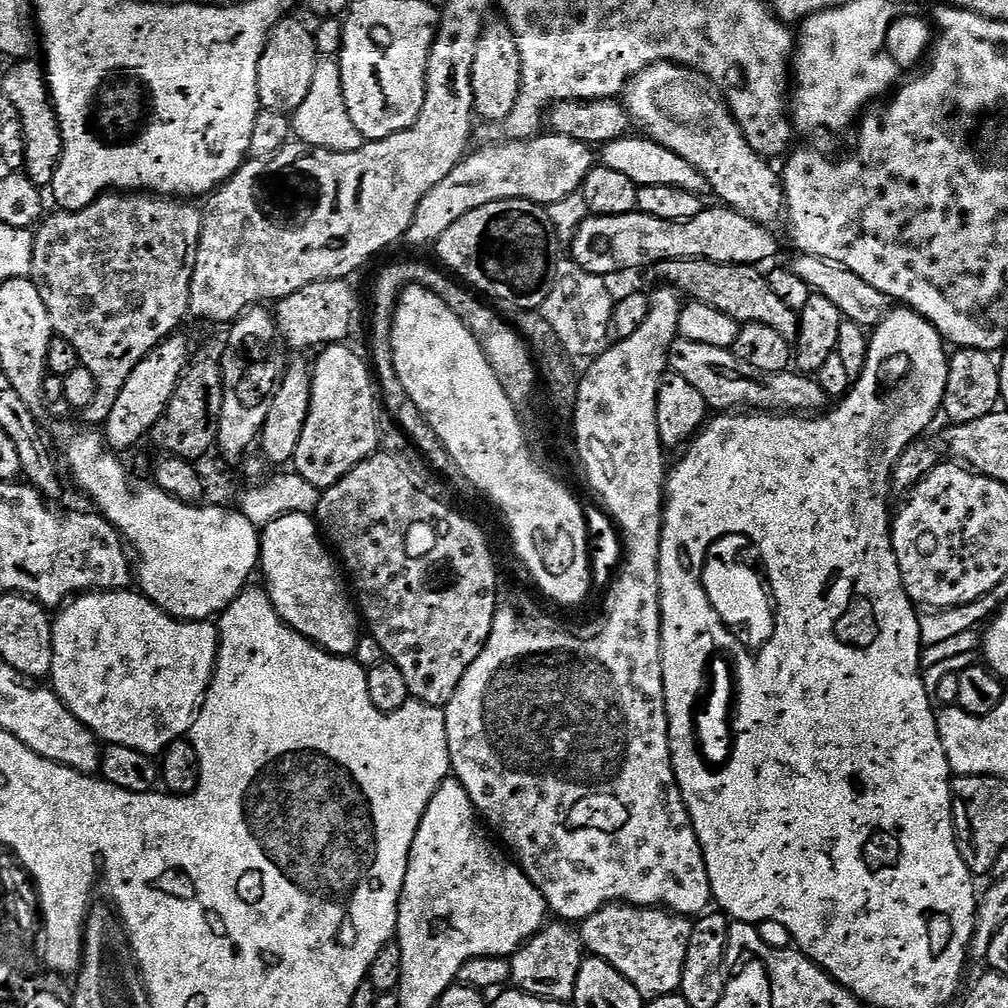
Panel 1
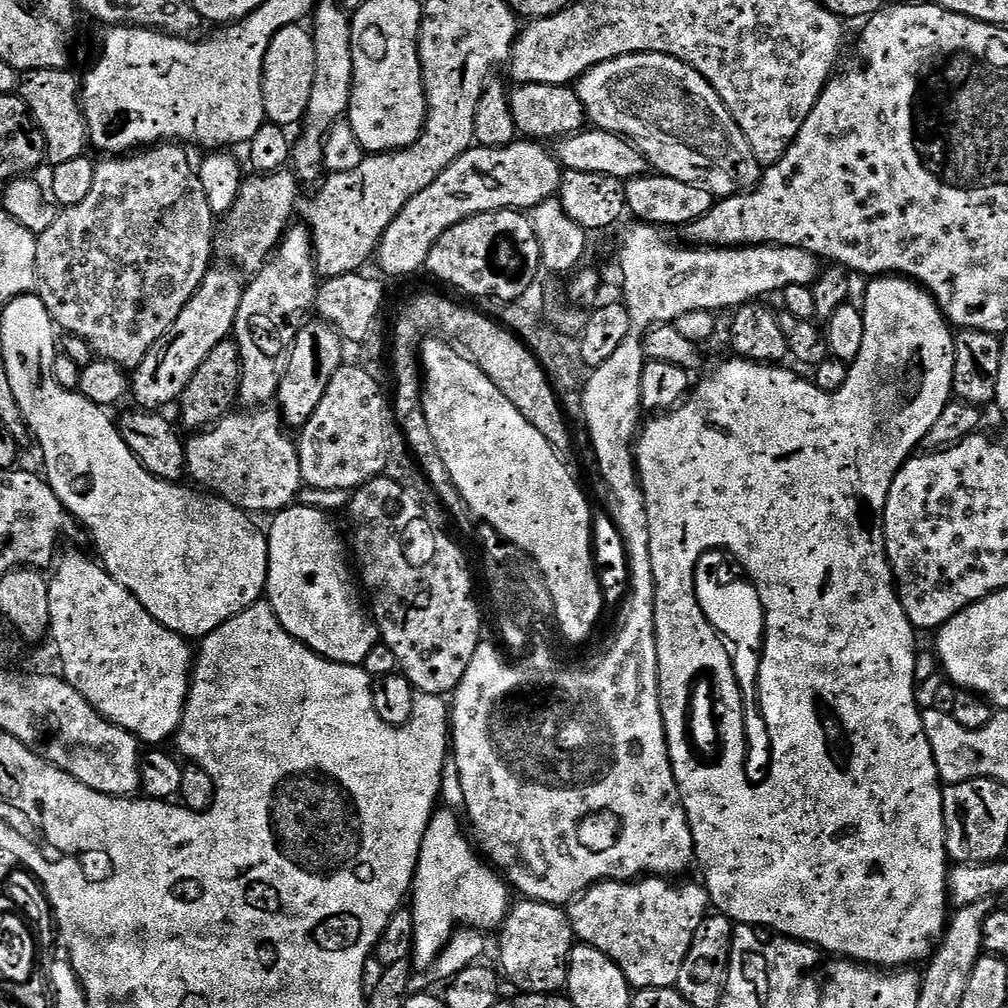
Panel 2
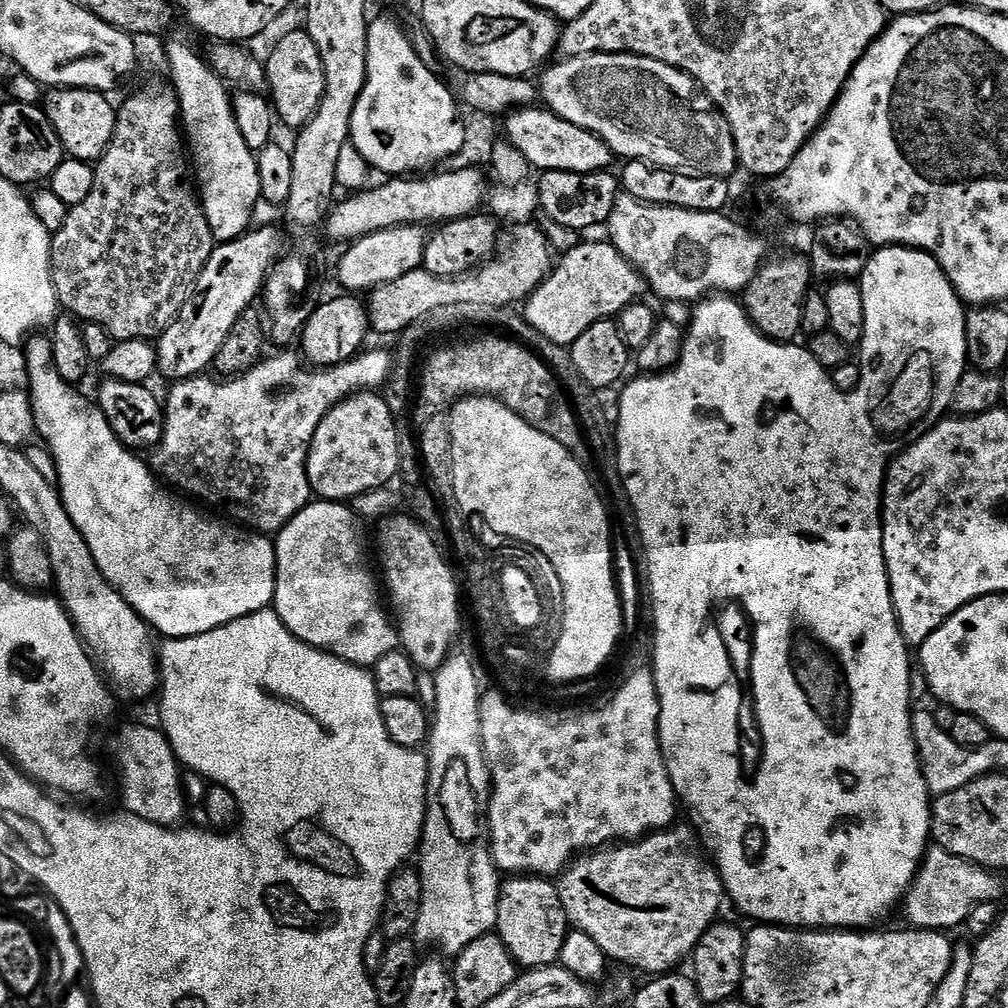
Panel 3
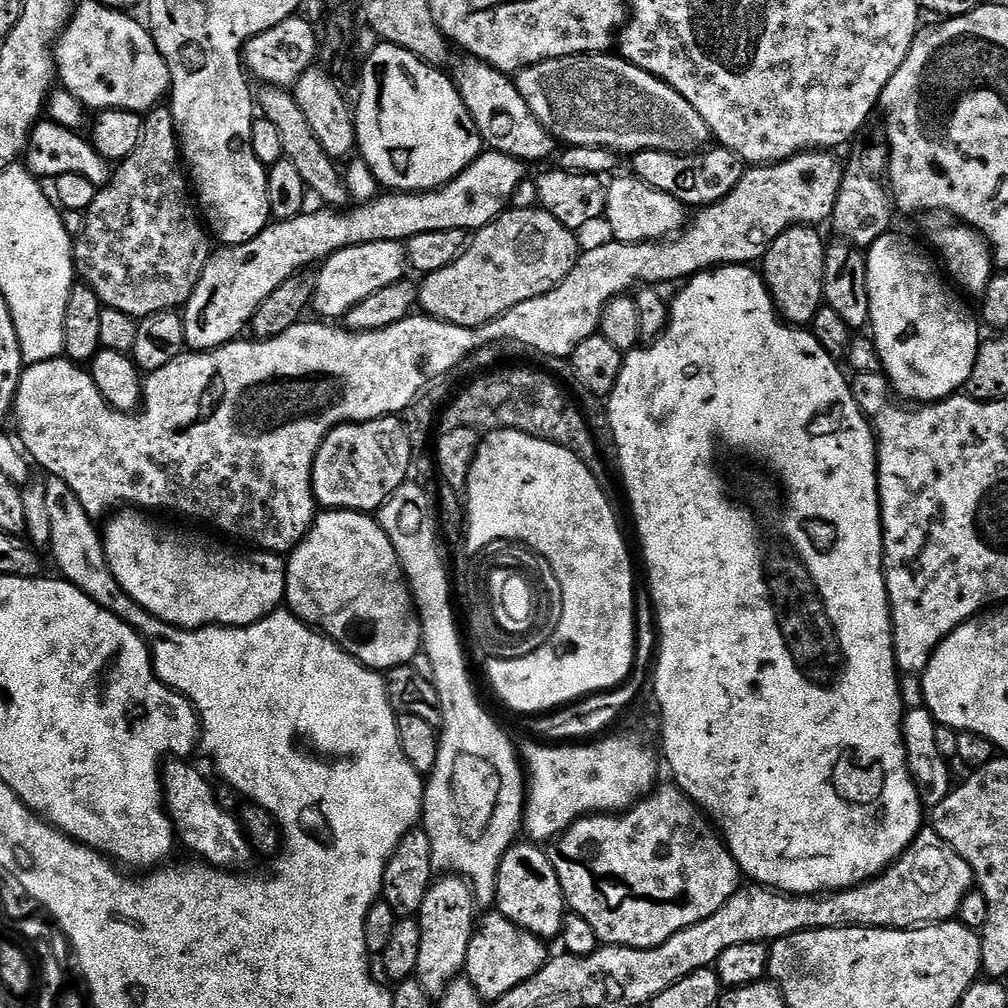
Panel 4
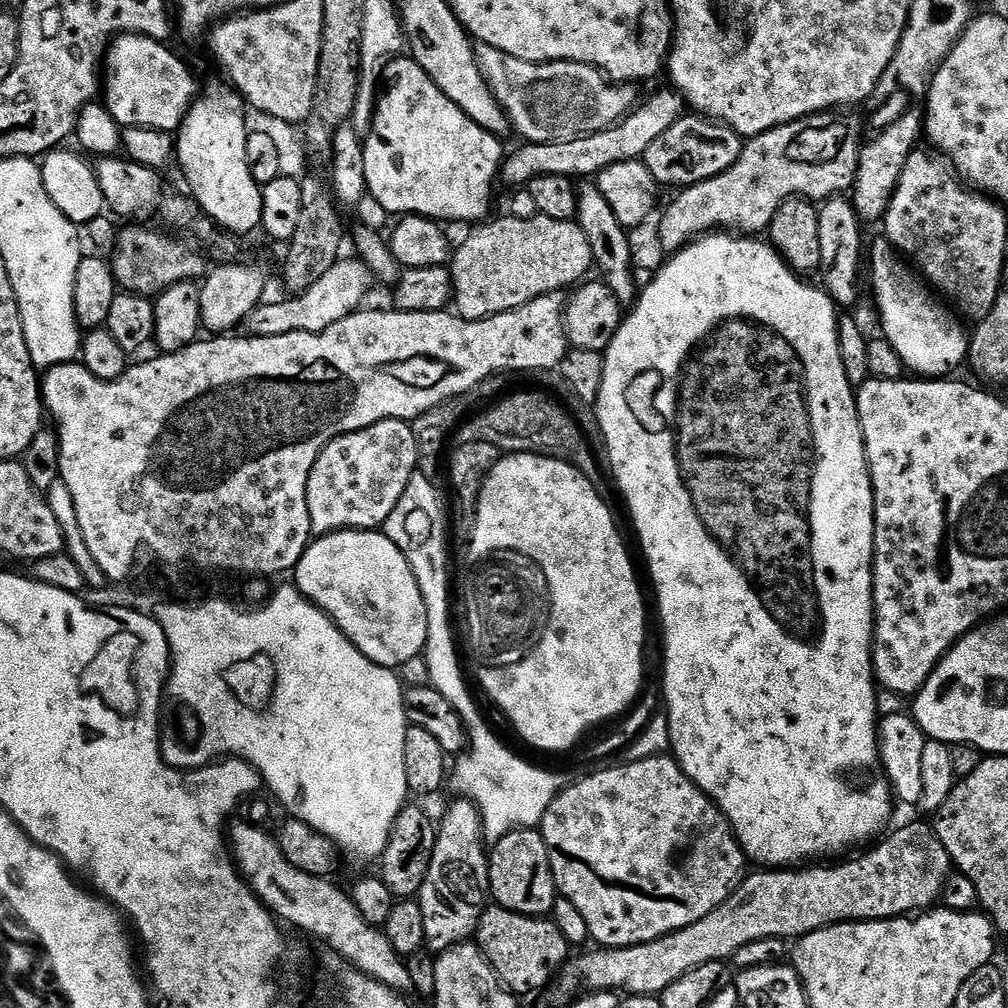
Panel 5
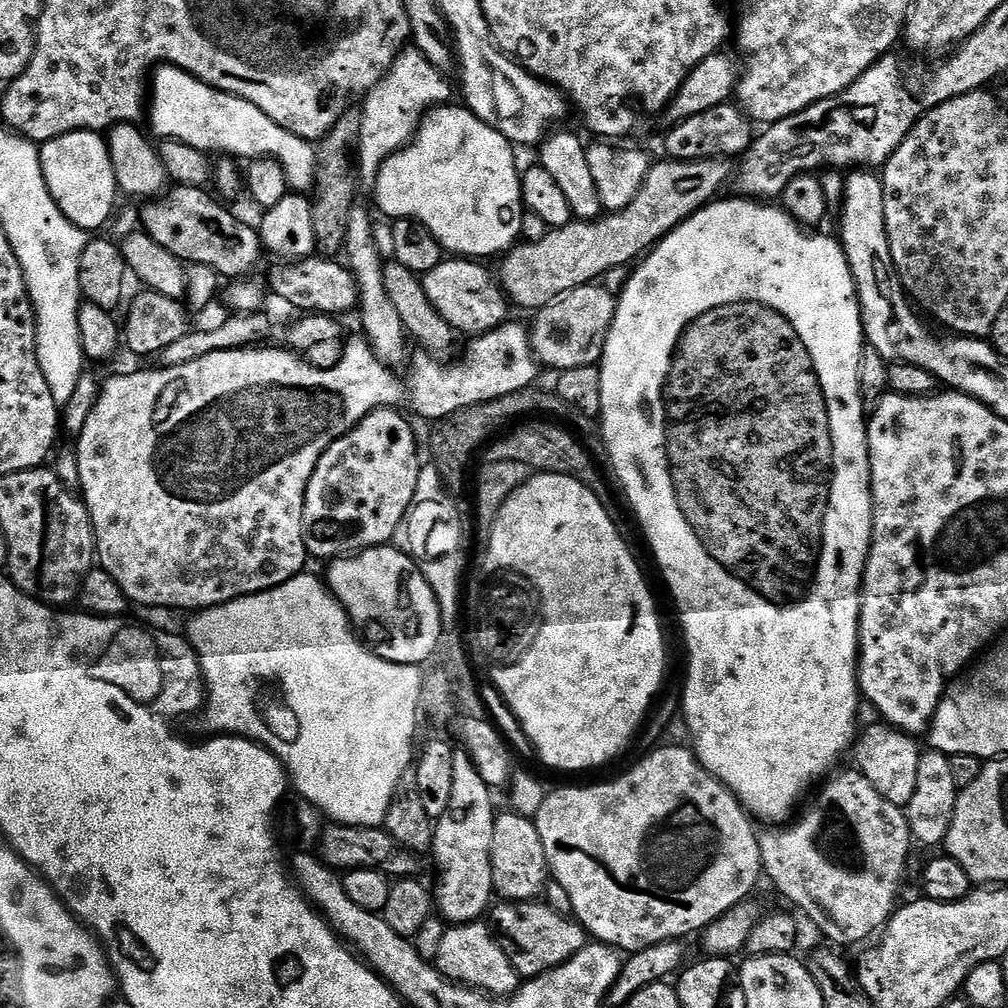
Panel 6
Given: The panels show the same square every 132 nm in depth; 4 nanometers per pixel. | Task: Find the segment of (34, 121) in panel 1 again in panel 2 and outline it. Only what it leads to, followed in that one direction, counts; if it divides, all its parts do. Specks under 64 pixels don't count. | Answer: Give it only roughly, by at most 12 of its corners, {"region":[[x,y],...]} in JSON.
{"region":[[33,68],[18,95],[46,138],[49,165],[89,151],[82,80]]}

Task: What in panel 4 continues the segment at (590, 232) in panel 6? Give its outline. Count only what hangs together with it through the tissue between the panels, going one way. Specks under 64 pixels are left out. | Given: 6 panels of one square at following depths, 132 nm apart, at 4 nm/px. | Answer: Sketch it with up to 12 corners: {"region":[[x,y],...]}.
{"region":[[509,207],[419,311],[463,328],[554,290],[582,245],[545,208]]}

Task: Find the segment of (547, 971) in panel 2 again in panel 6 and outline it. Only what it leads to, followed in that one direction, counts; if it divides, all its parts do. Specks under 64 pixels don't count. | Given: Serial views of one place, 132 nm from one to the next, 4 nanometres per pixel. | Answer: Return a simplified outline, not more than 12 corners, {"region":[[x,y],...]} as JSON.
{"region":[[501,811],[490,846],[504,902],[537,899],[550,883],[535,819]]}

